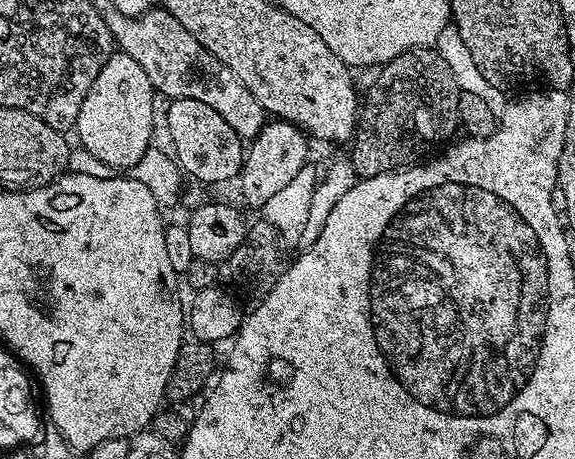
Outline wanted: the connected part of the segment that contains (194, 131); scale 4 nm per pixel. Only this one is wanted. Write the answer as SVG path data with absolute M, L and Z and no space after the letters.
M172 99L167 107L167 135L171 138L170 150L182 168L182 174L192 175L199 183L227 183L243 169L245 143L240 139L221 113L202 101Z

